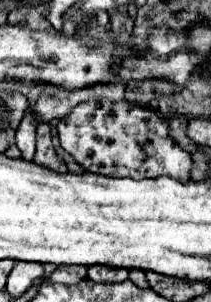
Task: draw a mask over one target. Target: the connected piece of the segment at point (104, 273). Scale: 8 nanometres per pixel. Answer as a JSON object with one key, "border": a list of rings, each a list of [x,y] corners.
{"border":[[[89,266],[87,278],[93,282],[123,282],[129,278],[129,270],[107,270],[107,266]]]}

